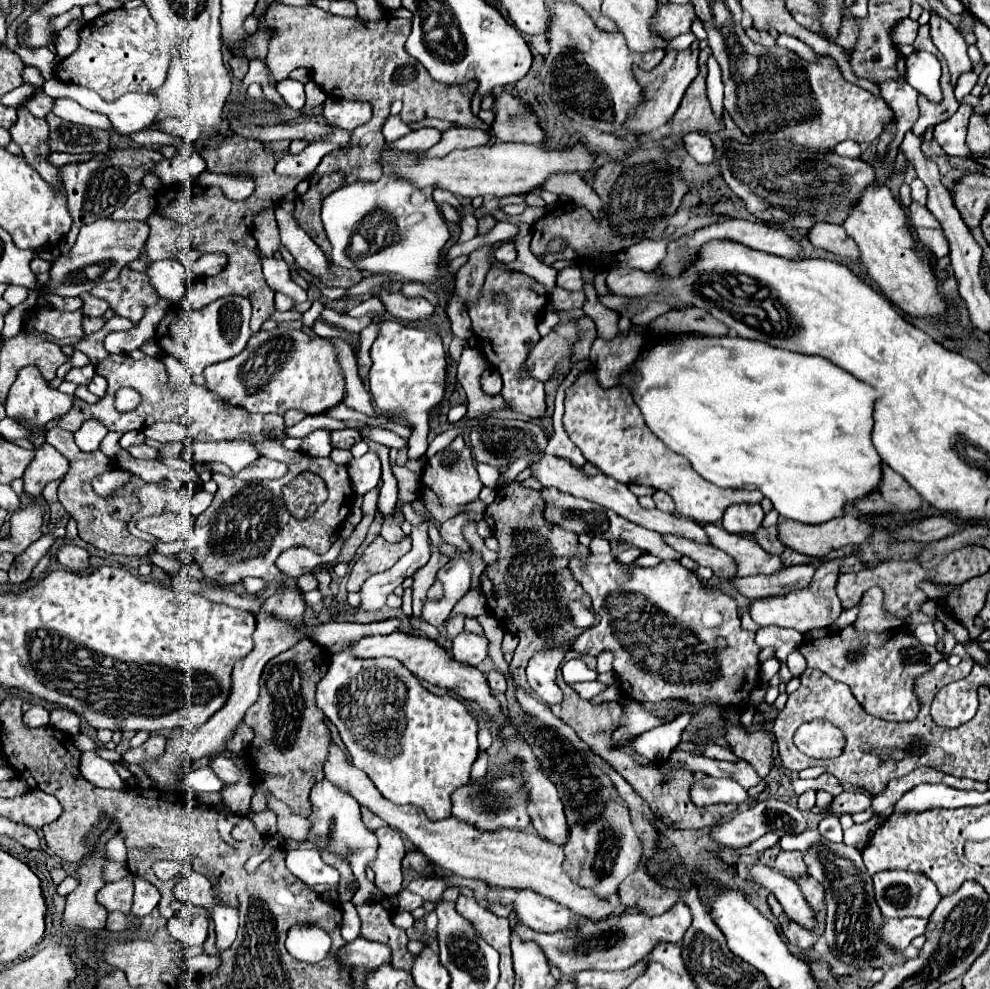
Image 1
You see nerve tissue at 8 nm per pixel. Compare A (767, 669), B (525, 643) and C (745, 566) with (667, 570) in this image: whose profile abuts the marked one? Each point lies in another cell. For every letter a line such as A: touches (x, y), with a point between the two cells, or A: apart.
A: touches (758, 673)
B: touches (544, 648)
C: apart

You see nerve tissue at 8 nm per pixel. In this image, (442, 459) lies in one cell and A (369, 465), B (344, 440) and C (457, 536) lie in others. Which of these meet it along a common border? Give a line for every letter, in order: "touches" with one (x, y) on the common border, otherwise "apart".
A: apart
B: apart
C: touches (451, 517)

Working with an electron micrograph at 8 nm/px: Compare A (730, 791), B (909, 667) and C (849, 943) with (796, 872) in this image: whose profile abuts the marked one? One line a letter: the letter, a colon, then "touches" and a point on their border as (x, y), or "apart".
A: apart
B: apart
C: touches (804, 864)

